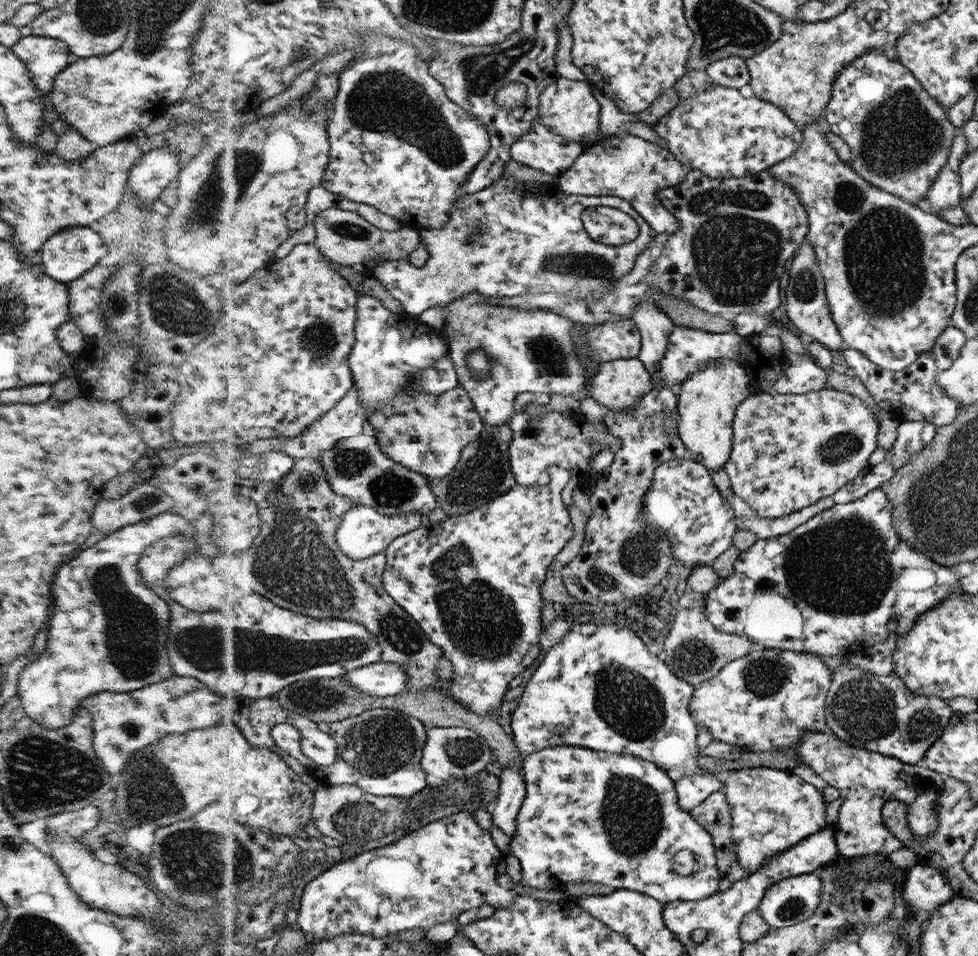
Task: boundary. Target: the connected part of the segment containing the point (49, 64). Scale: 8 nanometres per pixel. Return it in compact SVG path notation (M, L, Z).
M21 36L11 49L26 65L39 92L44 94L50 94L55 78L70 64L69 48L57 38Z

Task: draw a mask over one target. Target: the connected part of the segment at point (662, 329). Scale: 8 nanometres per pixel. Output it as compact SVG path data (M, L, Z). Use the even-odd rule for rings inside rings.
M640 303L631 319L644 334L644 347L638 358L647 366L647 371L656 373L660 359L664 358L668 337L674 331L674 324L660 308L653 303Z

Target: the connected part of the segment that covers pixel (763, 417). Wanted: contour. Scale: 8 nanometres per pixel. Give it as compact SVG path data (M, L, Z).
M825 388L824 390L810 391L806 394L751 394L736 409L734 448L731 450L731 456L727 464L723 466L723 469L729 476L732 490L742 500L745 500L758 513L758 516L773 519L779 516L786 516L786 514L796 512L801 508L812 506L821 498L832 496L845 485L850 484L868 466L868 460L870 460L872 452L876 450L876 436L878 436L878 422L876 422L875 414L866 406L863 400L860 400L860 397L848 392Z

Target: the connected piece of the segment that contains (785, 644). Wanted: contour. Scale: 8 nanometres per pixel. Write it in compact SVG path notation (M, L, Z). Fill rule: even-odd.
M880 488L867 492L862 498L848 502L848 504L834 504L807 520L804 524L795 528L788 534L770 539L758 539L750 548L741 551L735 564L735 574L716 585L715 589L705 594L703 607L708 619L715 625L716 630L722 630L728 634L746 635L748 640L754 642L756 647L778 648L780 650L792 650L800 653L812 653L822 656L853 656L867 651L875 644L884 642L889 635L889 623L893 619L898 620L899 632L910 630L919 620L920 616L931 608L946 601L952 593L962 590L962 584L956 570L951 566L942 566L934 562L927 554L917 551L911 544L900 538L894 527L894 507L891 501Z

